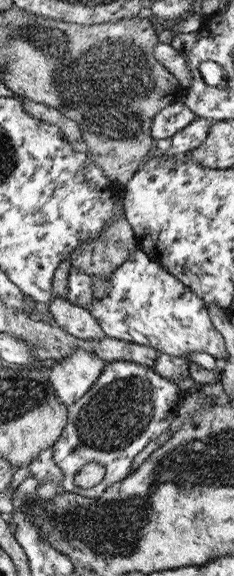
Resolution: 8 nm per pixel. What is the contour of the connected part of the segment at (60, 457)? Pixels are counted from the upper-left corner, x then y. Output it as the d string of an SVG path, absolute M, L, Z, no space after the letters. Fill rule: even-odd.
M112 362L100 373L90 391L67 410L67 424L58 440L52 446L54 452L52 459L64 474L62 488L65 492L78 494L86 498L97 498L114 484L119 484L124 478L128 478L132 472L132 461L139 452L151 441L166 433L174 420L180 398L186 396L190 389L195 389L195 383L188 380L187 383L180 383L168 380L154 373L153 368L140 366L134 362ZM97 461L106 467L104 479L94 488L80 488L74 484L74 476L88 462Z

